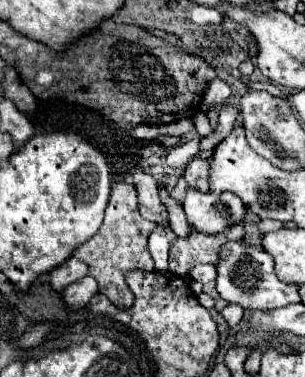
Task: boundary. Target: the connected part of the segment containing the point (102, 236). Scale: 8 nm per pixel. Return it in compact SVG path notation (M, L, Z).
M116 182L112 186L112 196L106 208L104 222L96 236L92 236L88 242L80 244L74 250L74 256L88 264L90 276L96 278L98 288L102 294L106 294L114 304L124 306L132 304L134 294L130 292L126 284L126 274L130 270L142 270L142 272L154 272L154 260L148 252L148 236L156 228L154 222L144 220L138 212L138 200L134 186L128 182Z

